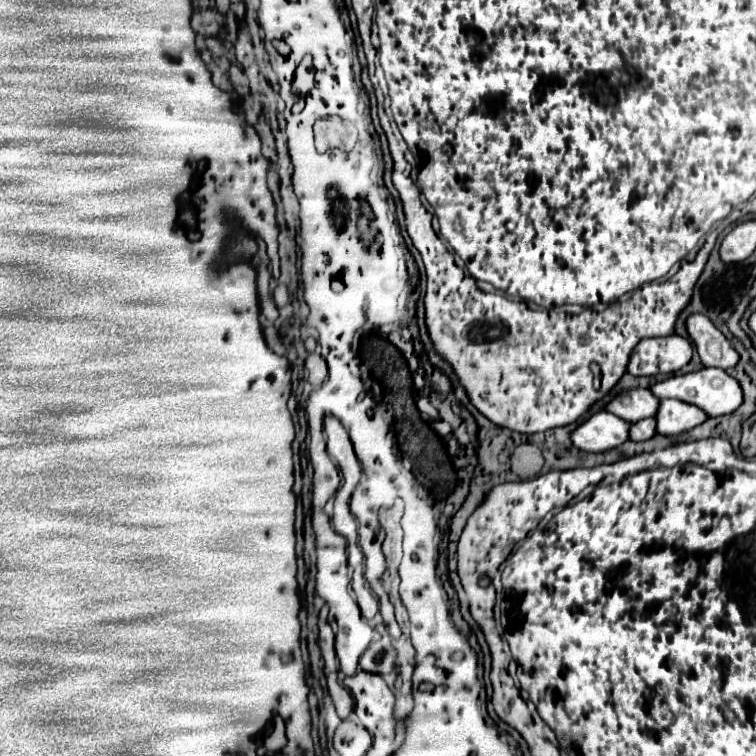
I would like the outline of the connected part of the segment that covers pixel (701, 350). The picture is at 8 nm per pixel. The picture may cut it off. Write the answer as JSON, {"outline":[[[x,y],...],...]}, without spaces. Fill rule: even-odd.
{"outline":[[[690,315],[686,321],[686,329],[698,349],[698,355],[700,355],[704,367],[730,369],[738,363],[740,355],[708,317]]]}

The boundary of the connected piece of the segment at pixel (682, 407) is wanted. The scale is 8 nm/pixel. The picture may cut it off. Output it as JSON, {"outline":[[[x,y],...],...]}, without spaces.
{"outline":[[[664,399],[660,401],[660,411],[656,413],[656,431],[660,435],[680,435],[702,425],[706,419],[708,415],[690,403]]]}

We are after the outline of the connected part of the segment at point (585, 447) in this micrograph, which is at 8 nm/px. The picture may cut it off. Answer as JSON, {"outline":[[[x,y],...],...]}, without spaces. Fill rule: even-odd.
{"outline":[[[600,411],[574,429],[572,441],[586,453],[604,453],[628,441],[630,425],[632,423],[616,417],[614,413]]]}

